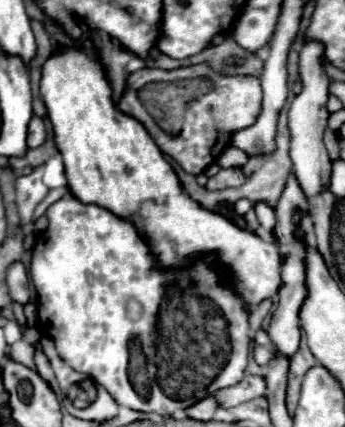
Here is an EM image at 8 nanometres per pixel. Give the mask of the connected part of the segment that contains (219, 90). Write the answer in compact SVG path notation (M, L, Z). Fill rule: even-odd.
M206 64L178 68L178 70L162 70L162 68L146 66L138 72L132 72L128 76L126 84L128 84L128 88L126 88L126 94L122 94L118 108L124 114L136 118L140 124L144 124L144 128L150 132L150 136L154 138L158 148L164 154L168 154L172 160L176 160L182 166L182 170L186 170L188 174L194 174L194 176L204 172L210 164L214 164L216 158L224 152L224 146L230 142L232 134L252 126L262 108L262 88L260 88L260 80L256 76L220 76ZM152 76L208 76L208 80L214 86L212 92L200 96L200 100L196 100L196 104L192 104L192 108L188 110L188 116L184 116L184 130L176 138L164 136L164 132L160 132L160 128L156 128L152 118L148 118L148 112L142 108L142 104L138 100L138 90L142 86L146 86Z

